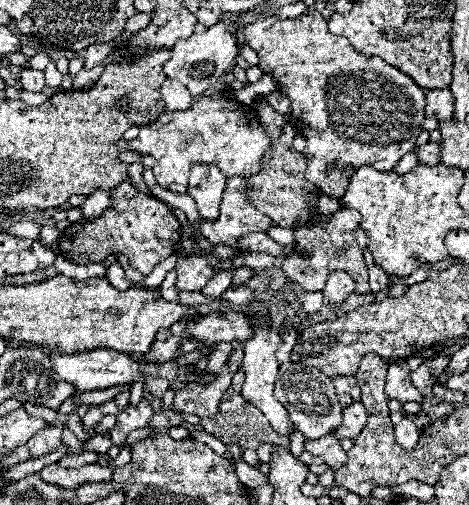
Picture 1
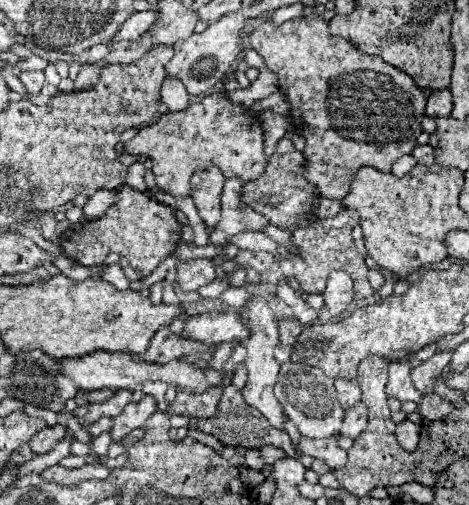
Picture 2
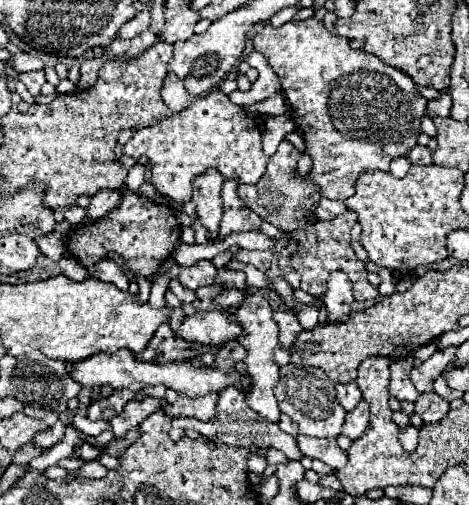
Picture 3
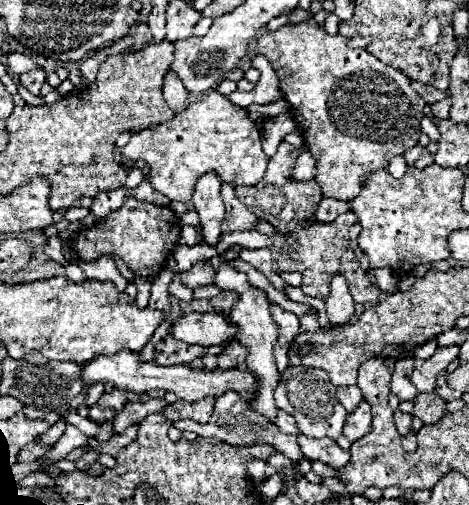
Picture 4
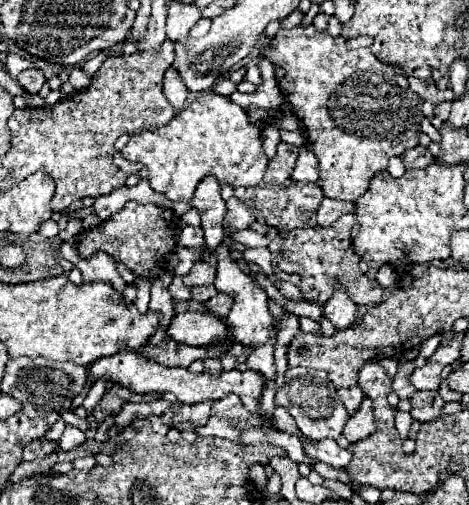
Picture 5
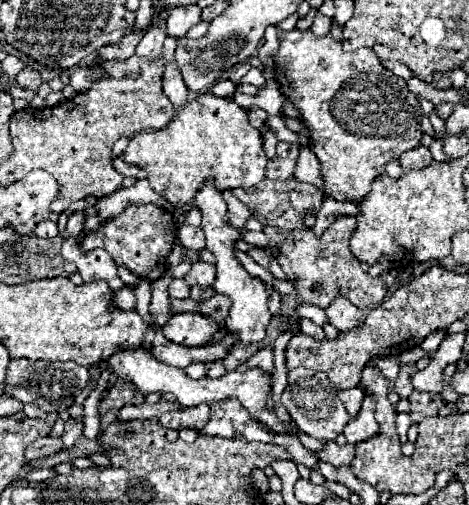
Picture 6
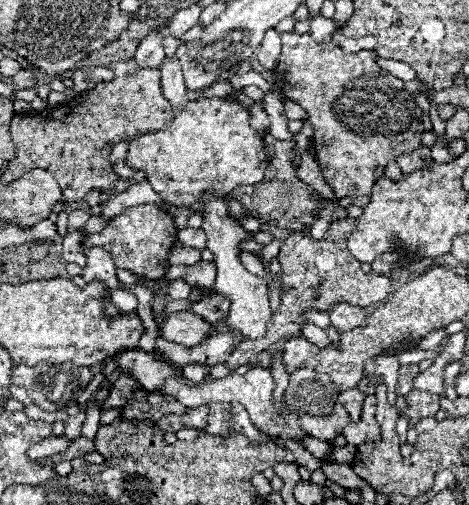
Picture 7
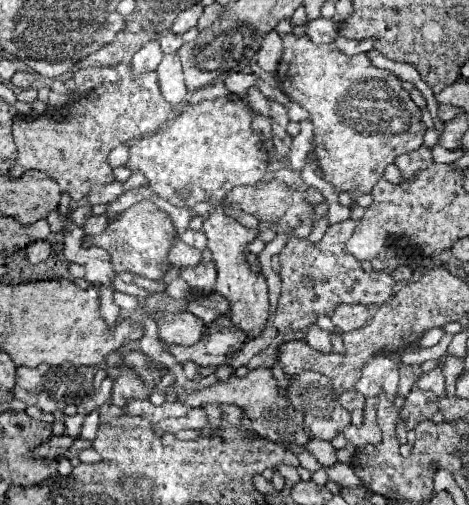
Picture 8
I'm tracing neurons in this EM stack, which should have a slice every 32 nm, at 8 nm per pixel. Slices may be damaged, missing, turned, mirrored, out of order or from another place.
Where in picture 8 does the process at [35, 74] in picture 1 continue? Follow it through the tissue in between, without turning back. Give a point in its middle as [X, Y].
[21, 80]

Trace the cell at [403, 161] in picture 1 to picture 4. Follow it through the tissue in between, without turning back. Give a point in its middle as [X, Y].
[397, 167]

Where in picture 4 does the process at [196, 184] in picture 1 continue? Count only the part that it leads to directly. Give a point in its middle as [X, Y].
[207, 200]

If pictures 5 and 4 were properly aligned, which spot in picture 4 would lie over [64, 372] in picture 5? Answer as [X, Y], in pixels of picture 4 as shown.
[64, 372]

